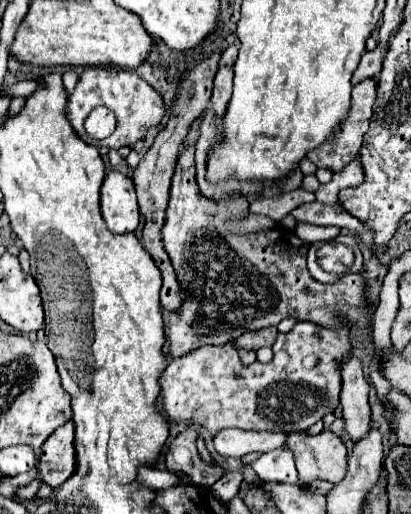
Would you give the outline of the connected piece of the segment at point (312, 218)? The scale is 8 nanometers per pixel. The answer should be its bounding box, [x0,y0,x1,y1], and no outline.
[291,202,373,248]

